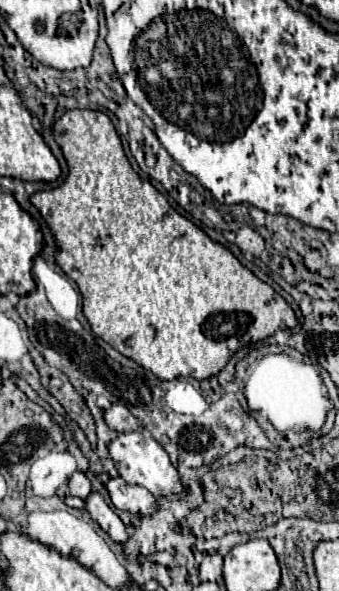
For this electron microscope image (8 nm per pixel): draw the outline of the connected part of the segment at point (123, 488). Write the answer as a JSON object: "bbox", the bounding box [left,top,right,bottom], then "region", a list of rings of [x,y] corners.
{"bbox":[106,477,156,515],"region":[[[114,477],[106,483],[106,489],[110,493],[112,503],[118,509],[124,509],[130,513],[142,513],[142,515],[156,513],[156,497],[150,495],[144,487],[128,485],[122,477]]]}

